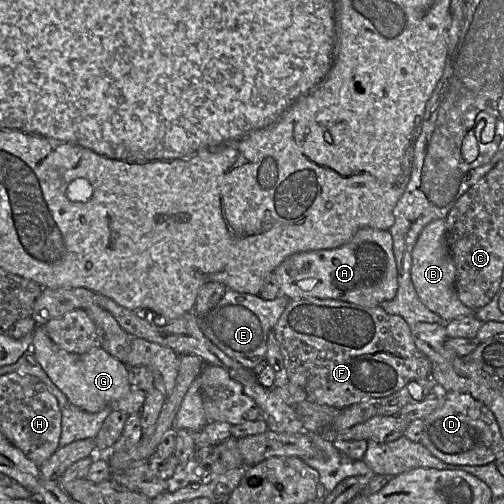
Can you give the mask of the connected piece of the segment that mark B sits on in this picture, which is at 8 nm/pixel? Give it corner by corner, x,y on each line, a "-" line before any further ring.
446,218
432,221
421,231
413,249
411,276
421,301
446,321
475,315
476,311
465,306
456,292
456,267
446,242

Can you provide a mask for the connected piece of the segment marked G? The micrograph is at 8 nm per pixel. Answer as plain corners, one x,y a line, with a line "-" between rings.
38,325
32,333
31,347
37,361
52,382
72,404
86,412
95,413
108,405
114,406
132,388
125,363
112,357
101,347
91,348
82,354
69,353
57,346
48,337
43,326

